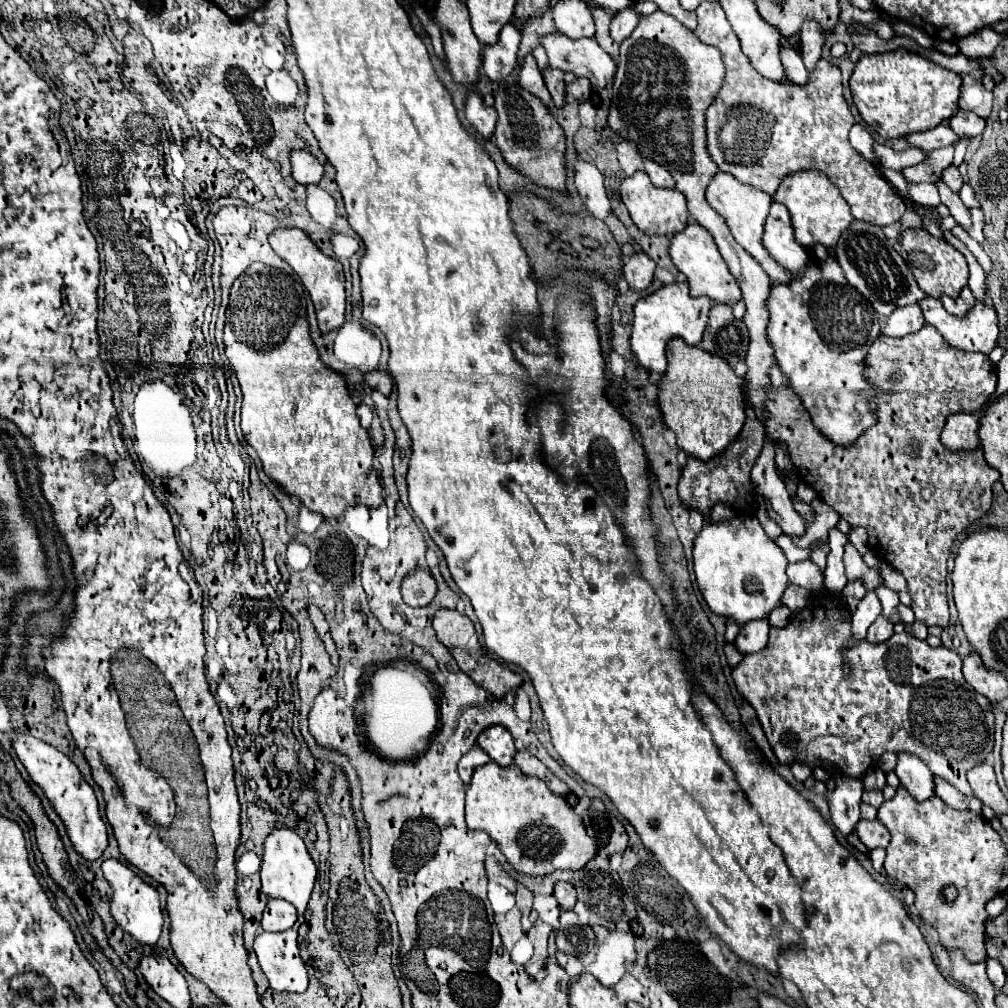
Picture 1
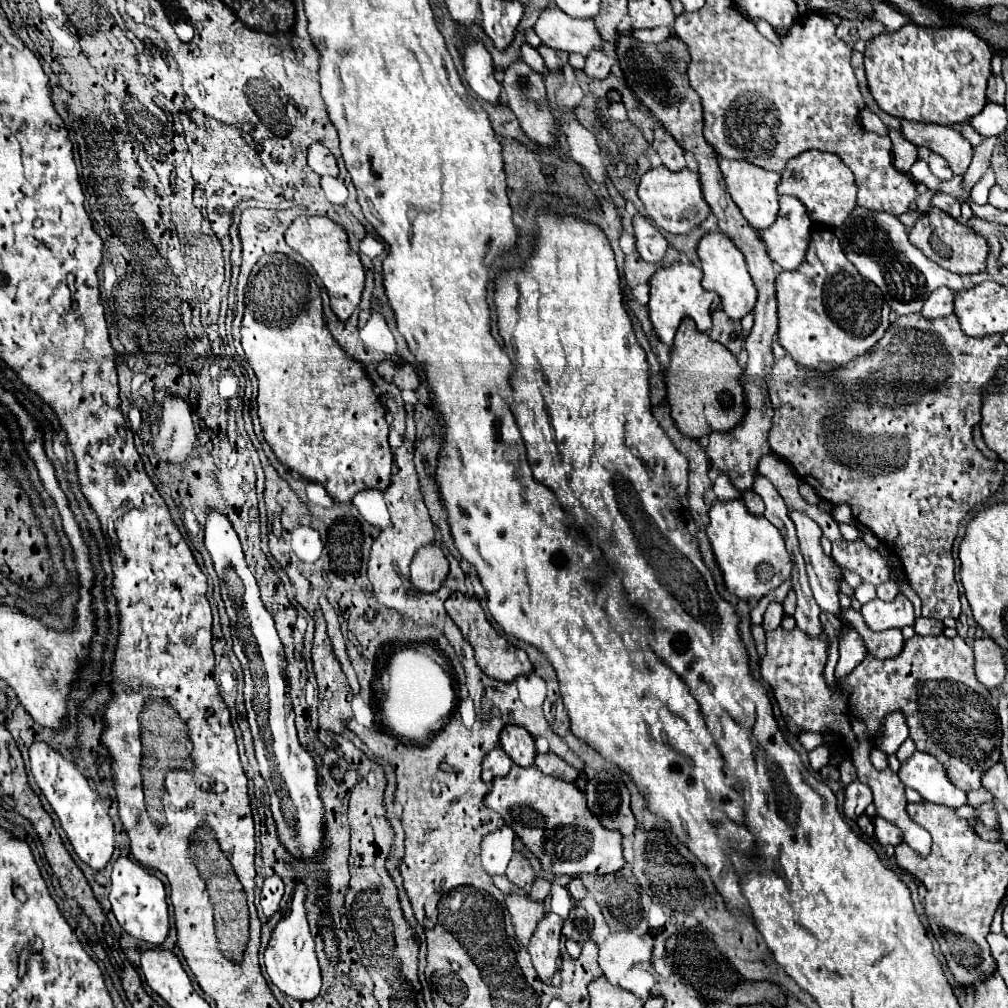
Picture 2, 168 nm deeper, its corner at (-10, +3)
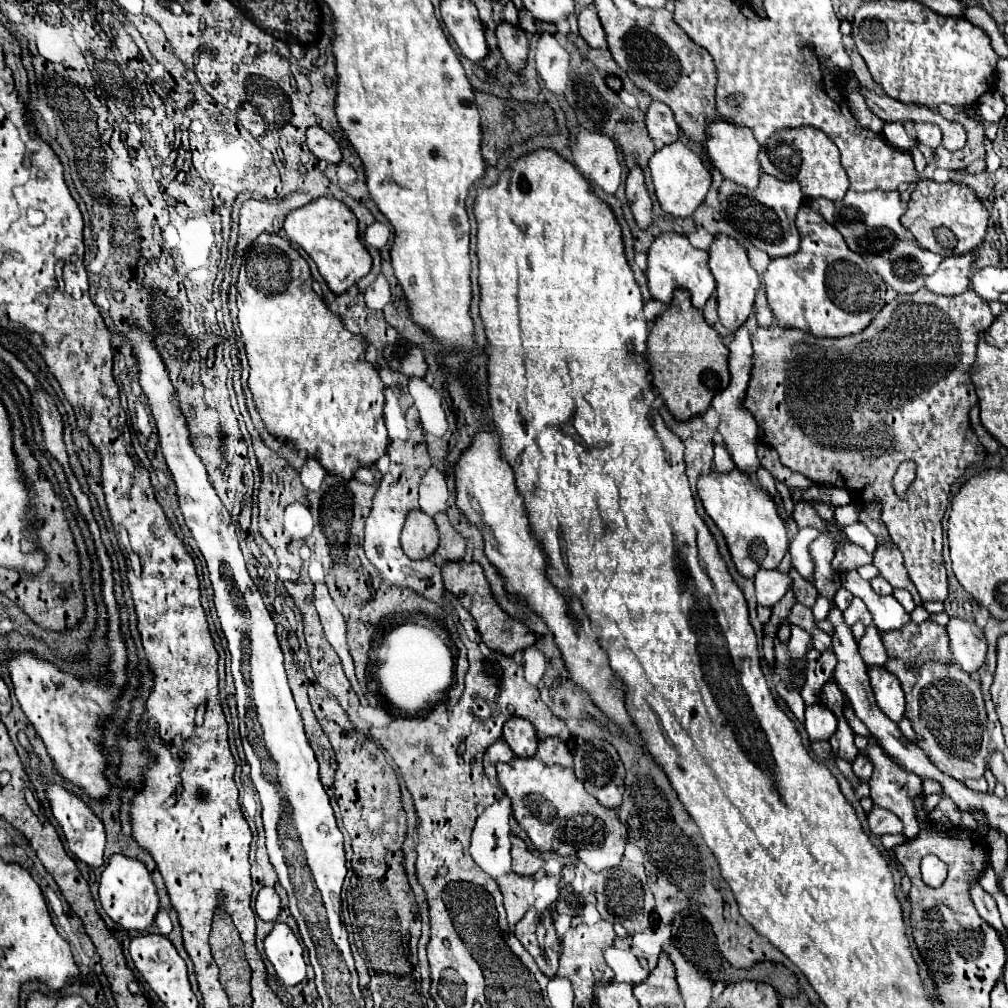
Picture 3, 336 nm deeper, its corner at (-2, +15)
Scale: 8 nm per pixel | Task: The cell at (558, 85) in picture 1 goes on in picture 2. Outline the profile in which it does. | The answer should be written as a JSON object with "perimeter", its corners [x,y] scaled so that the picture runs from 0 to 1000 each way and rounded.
{"perimeter":[[[536,45],[534,53],[538,55],[544,68],[548,68],[548,70],[554,70],[554,68],[558,68],[558,64],[563,63],[563,55],[560,51],[550,51],[550,49],[542,47],[542,45]]]}

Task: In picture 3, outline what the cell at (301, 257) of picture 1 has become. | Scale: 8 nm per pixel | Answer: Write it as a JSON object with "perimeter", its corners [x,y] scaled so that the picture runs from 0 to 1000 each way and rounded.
{"perimeter":[[[317,195],[313,199],[308,199],[300,207],[288,209],[282,219],[282,229],[288,239],[296,241],[308,253],[331,293],[339,293],[341,289],[345,289],[349,283],[353,283],[355,277],[365,273],[369,265],[367,253],[361,241],[355,237],[353,215],[335,197]]]}

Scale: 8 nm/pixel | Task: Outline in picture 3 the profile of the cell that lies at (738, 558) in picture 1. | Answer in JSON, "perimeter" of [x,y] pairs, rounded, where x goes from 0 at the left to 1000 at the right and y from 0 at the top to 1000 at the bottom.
{"perimeter":[[[732,465],[726,469],[702,469],[692,475],[692,491],[700,509],[716,527],[726,557],[734,570],[748,572],[752,564],[770,564],[782,547],[782,525],[770,507],[766,493]]]}

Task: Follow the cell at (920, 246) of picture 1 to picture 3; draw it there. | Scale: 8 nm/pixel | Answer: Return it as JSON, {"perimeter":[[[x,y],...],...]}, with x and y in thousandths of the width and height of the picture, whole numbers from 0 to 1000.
{"perimeter":[[[913,180],[901,199],[901,207],[895,213],[895,223],[909,235],[913,245],[927,249],[935,255],[966,251],[978,235],[980,225],[980,209],[972,201],[972,197],[964,191],[964,188],[952,182],[929,182],[929,180]]]}

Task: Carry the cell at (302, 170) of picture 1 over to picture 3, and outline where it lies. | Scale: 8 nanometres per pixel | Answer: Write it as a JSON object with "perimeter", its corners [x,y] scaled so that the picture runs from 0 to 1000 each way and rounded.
{"perimeter":[[[312,124],[304,130],[304,142],[306,142],[306,148],[319,160],[325,160],[325,162],[337,162],[339,154],[337,154],[337,148],[335,148],[335,142],[329,138],[329,134],[325,134],[319,126]]]}

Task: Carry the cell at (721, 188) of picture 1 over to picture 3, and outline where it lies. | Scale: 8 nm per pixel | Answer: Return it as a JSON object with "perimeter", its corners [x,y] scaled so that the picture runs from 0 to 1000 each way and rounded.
{"perimeter":[[[712,116],[710,120],[706,120],[702,124],[700,148],[702,148],[702,154],[706,158],[708,168],[712,168],[718,174],[718,178],[728,180],[730,184],[736,184],[740,188],[750,188],[752,186],[754,174],[756,174],[756,168],[752,164],[754,144],[748,140],[748,136],[742,128],[736,128],[732,124],[724,124],[724,122],[720,122]]]}

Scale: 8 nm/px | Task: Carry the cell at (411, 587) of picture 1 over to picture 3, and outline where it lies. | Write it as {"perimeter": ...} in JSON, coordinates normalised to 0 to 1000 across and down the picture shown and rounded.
{"perimeter":[[[409,507],[399,525],[399,545],[407,555],[429,553],[435,545],[435,527],[429,513]]]}

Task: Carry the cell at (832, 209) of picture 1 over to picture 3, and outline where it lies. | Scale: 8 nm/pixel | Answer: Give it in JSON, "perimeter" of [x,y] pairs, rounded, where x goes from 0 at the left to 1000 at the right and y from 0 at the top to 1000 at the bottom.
{"perimeter":[[[808,126],[772,130],[764,136],[764,140],[760,140],[754,152],[756,170],[772,176],[774,180],[792,180],[800,197],[817,195],[823,199],[831,199],[841,189],[841,174],[833,164],[831,146],[821,138],[819,132]]]}

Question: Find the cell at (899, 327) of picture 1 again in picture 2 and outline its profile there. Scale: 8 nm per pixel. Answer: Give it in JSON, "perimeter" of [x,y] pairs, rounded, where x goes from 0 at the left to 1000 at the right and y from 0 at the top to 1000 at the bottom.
{"perimeter":[[[933,285],[927,291],[923,291],[923,295],[915,305],[915,313],[919,313],[921,316],[938,314],[944,309],[946,309],[946,289],[940,285]]]}

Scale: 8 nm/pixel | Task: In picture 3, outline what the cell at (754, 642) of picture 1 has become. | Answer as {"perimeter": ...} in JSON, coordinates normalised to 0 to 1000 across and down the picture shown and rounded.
{"perimeter":[[[754,564],[750,568],[750,594],[758,602],[766,602],[774,596],[774,592],[780,588],[782,580],[786,578],[784,570],[778,570],[774,566],[760,566]]]}

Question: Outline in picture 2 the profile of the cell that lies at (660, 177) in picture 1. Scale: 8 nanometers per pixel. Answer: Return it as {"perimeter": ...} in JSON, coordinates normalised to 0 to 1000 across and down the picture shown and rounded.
{"perimeter":[[[657,126],[651,128],[651,136],[647,140],[647,146],[655,154],[657,162],[661,166],[665,166],[667,170],[675,170],[675,168],[681,166],[679,148],[669,140],[669,136],[665,136],[665,132],[661,128],[657,128]]]}

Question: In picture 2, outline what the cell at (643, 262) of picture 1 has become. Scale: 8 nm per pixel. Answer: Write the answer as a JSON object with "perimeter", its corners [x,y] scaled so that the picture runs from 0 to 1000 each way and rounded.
{"perimeter":[[[635,211],[629,213],[627,223],[631,233],[631,247],[637,253],[637,257],[643,261],[651,261],[653,257],[657,257],[663,245],[659,233]]]}

